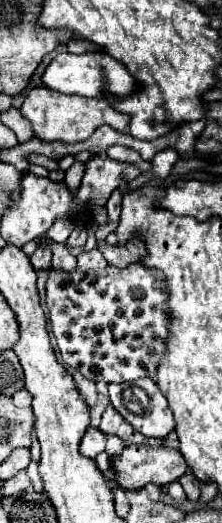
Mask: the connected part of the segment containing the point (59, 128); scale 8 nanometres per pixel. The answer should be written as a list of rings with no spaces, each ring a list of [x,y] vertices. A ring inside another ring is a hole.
[[[34,87],[30,89],[24,105],[20,107],[22,115],[32,123],[36,137],[44,141],[66,141],[76,143],[88,139],[96,127],[108,125],[116,131],[126,131],[130,123],[130,115],[118,113],[110,103],[102,99],[88,99],[78,95],[62,95],[58,91],[52,91],[48,87]]]

